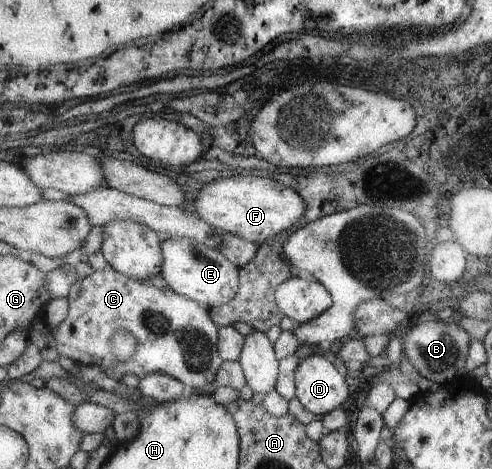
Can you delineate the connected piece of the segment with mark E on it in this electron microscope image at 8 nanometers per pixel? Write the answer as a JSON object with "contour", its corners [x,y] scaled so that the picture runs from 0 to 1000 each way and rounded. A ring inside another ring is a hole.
{"contour":[[[346,505],[325,516],[329,561],[321,591],[333,597],[337,614],[368,631],[394,640],[417,657],[433,657],[476,633],[484,612],[484,571],[472,565],[439,531],[400,518],[394,510]]]}

